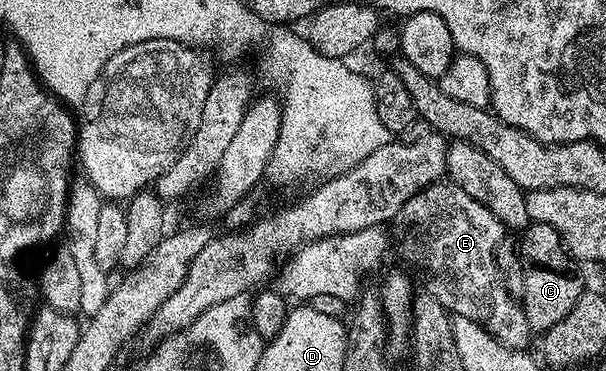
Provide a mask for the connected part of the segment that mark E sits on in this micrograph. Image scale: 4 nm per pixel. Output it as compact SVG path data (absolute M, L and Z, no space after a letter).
M449 182L430 184L420 189L412 198L408 198L408 202L404 202L392 221L392 240L395 245L398 243L398 256L407 264L405 267L416 280L418 275L417 283L421 291L432 294L432 298L436 298L436 302L440 302L440 306L444 306L447 312L468 318L488 330L496 342L509 348L526 350L531 347L532 329L528 326L521 303L515 297L514 300L510 297L510 292L498 273L498 260L494 257L502 235L507 235L507 232L506 225L500 222L500 218L496 218L496 214L492 214L492 210L488 210L488 206L480 206L476 198L464 194L460 186Z

